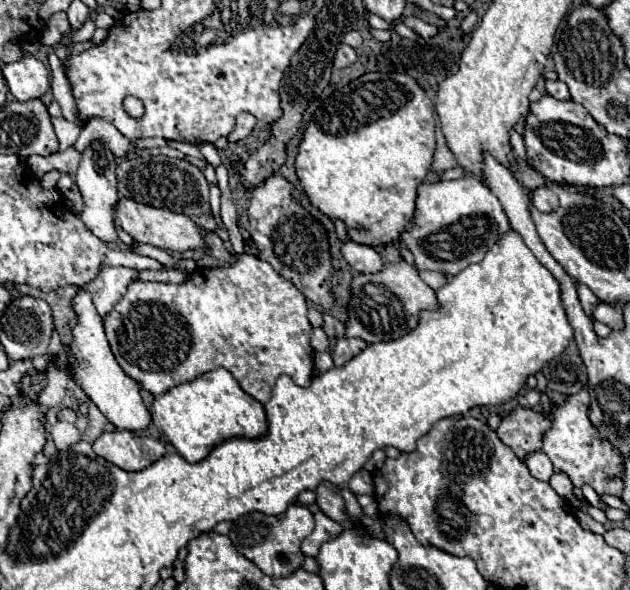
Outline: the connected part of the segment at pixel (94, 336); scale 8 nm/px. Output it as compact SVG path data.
M79 289L71 301L71 307L75 311L77 323L71 327L73 341L71 341L71 345L65 347L65 355L55 355L55 359L65 361L61 371L65 371L77 383L77 387L81 387L85 391L89 401L95 403L97 409L105 415L105 419L109 423L113 423L117 429L121 429L121 431L147 429L151 425L151 413L139 395L141 387L115 361L109 341L107 341L107 335L105 335L103 317L97 313L89 291Z

